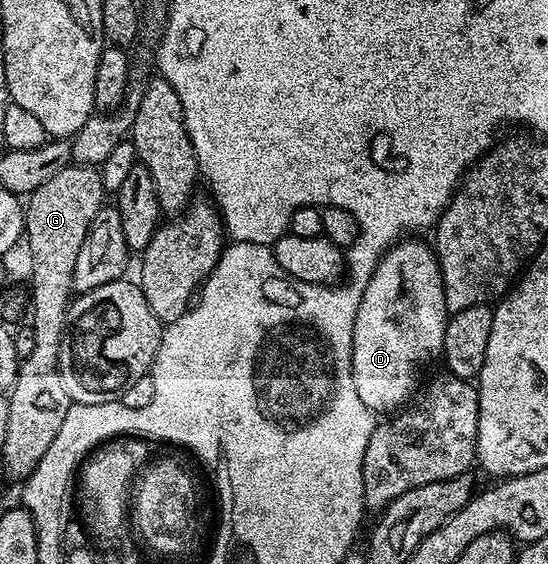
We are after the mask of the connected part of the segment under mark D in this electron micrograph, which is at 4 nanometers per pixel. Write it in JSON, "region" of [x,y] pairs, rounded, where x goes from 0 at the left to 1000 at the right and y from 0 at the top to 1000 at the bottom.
{"region":[[[735,424],[699,452],[650,551],[650,576],[642,587],[642,672],[650,679],[650,700],[657,715],[690,736],[710,734],[739,720],[750,709],[748,695],[763,676],[763,652],[807,624],[818,567],[807,482],[794,443],[779,429],[777,436],[763,426],[770,424]]]}

